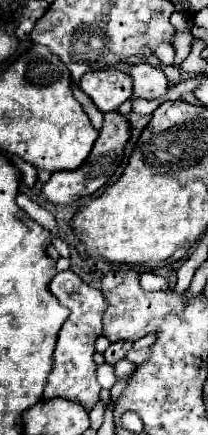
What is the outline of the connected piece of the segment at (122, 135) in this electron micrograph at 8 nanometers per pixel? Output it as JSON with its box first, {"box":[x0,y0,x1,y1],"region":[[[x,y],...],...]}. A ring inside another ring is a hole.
{"box":[42,111,130,205],"region":[[[118,111],[106,113],[102,129],[100,129],[100,137],[96,139],[94,149],[90,151],[90,155],[84,161],[84,165],[80,169],[76,169],[76,171],[52,173],[50,181],[42,187],[42,197],[52,201],[52,203],[66,205],[66,203],[74,203],[74,201],[78,201],[78,199],[82,199],[86,195],[96,193],[102,185],[106,185],[110,181],[110,177],[120,167],[122,157],[124,157],[124,147],[126,147],[128,139],[130,139],[130,121],[124,115],[120,115]]]}

